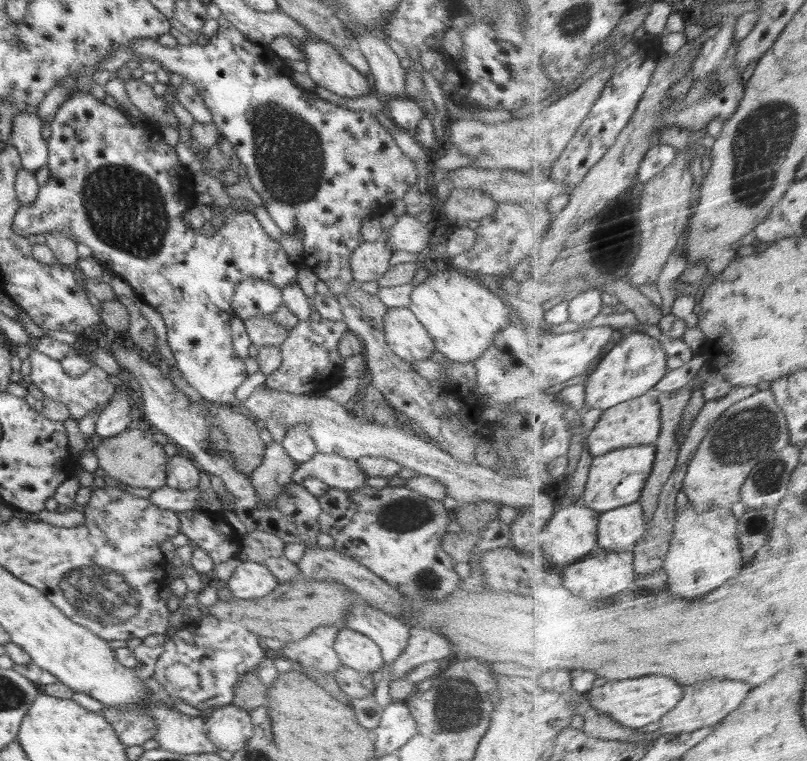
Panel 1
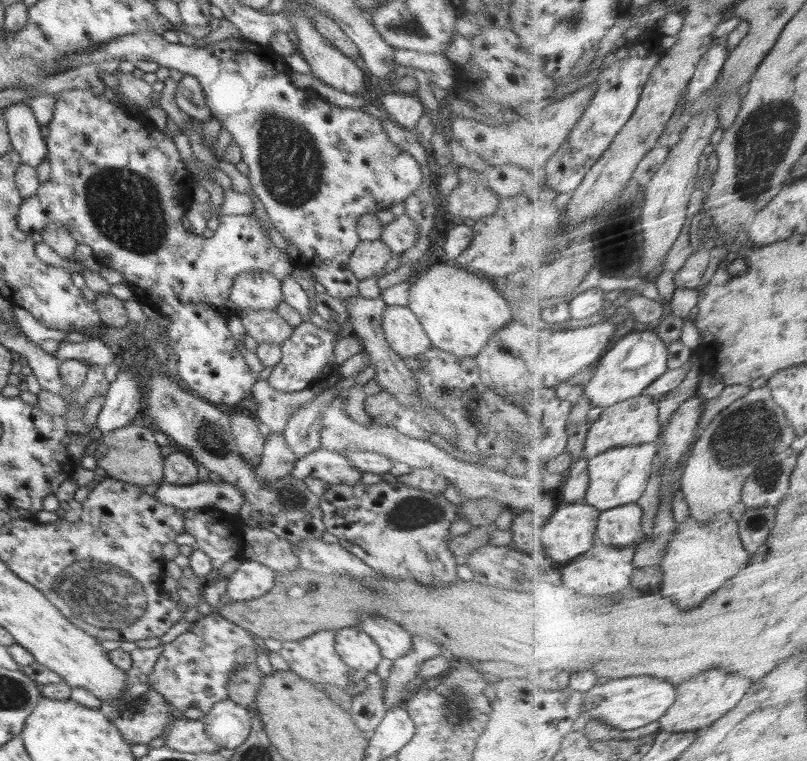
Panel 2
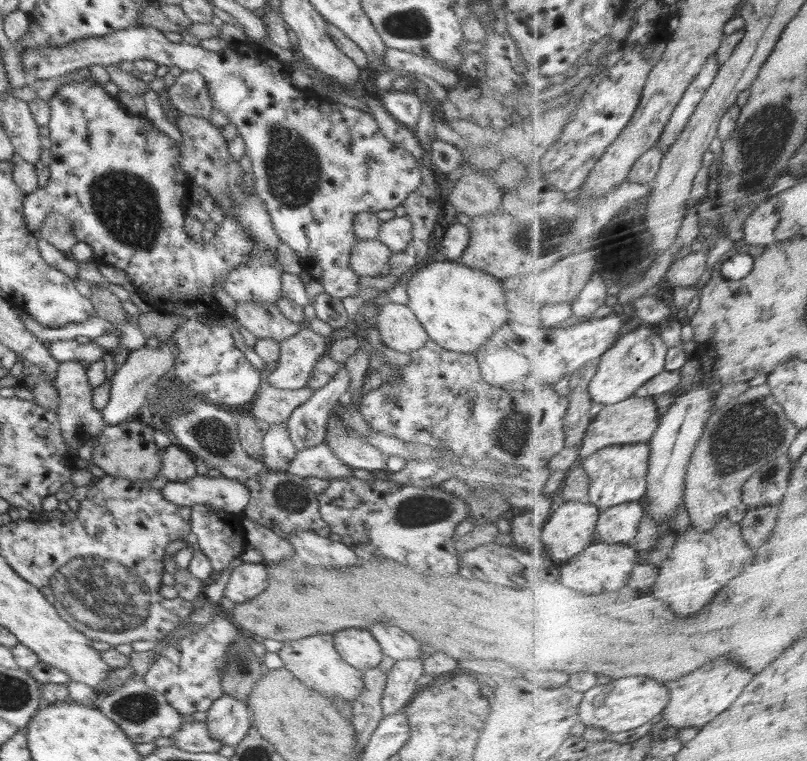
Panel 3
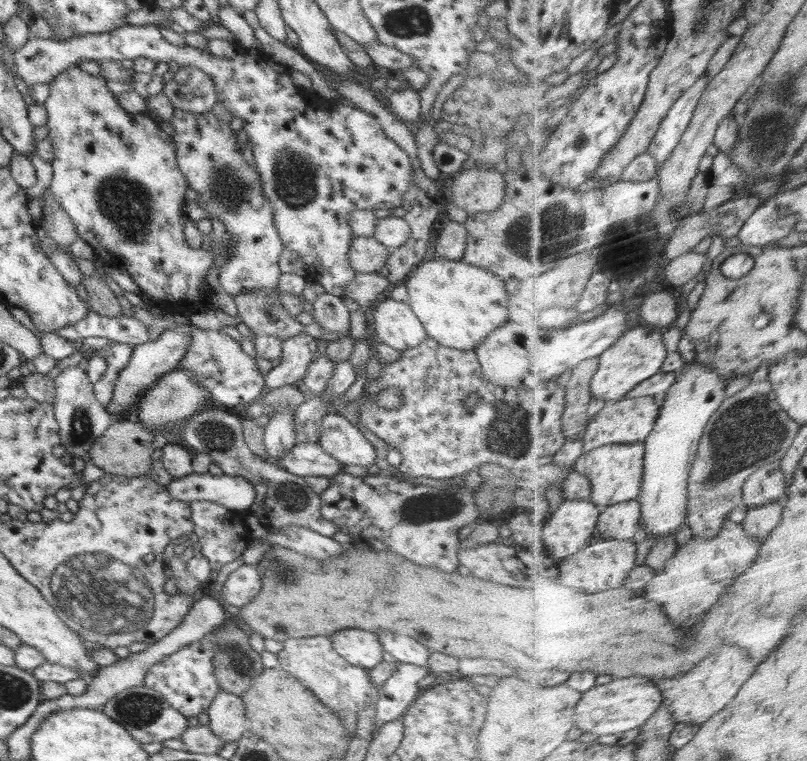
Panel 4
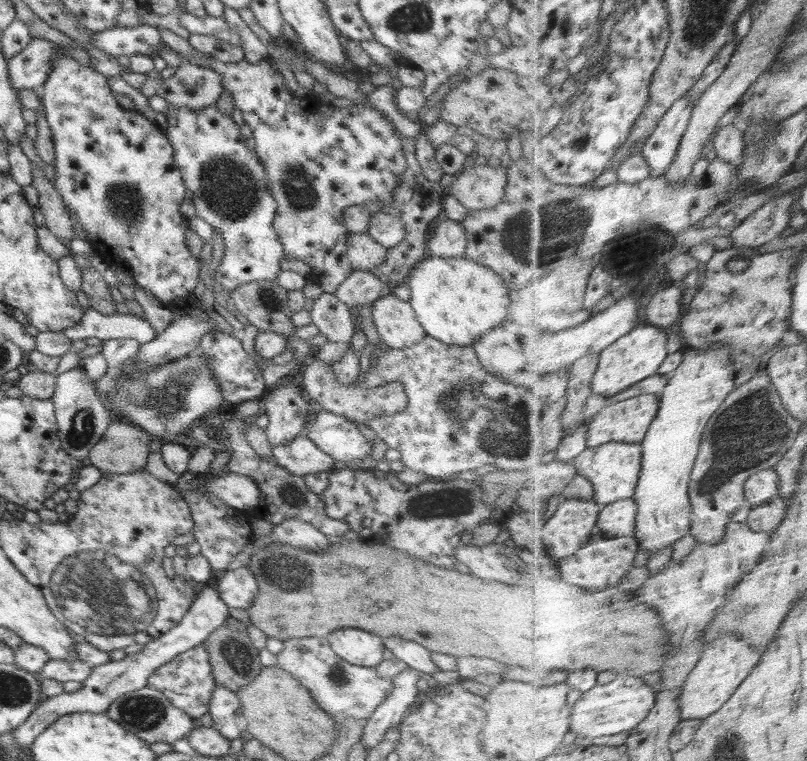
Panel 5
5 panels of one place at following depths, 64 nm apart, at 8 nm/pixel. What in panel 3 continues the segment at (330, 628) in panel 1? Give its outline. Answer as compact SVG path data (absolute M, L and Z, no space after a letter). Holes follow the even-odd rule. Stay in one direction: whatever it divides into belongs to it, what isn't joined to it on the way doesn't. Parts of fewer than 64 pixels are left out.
M333 633L315 634L311 637L284 641L277 654L284 662L285 670L288 670L308 688L320 692L332 702L342 698L354 704L354 701L364 689L364 682L361 680L362 672L354 670L338 654L338 651L334 648Z

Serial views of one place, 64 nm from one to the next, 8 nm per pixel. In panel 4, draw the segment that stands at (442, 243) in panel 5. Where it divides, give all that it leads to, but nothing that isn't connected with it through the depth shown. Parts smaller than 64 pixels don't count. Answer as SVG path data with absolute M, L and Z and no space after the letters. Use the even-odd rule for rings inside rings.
M447 221L443 223L438 238L434 243L437 256L450 260L461 260L466 250L466 227L459 222Z

